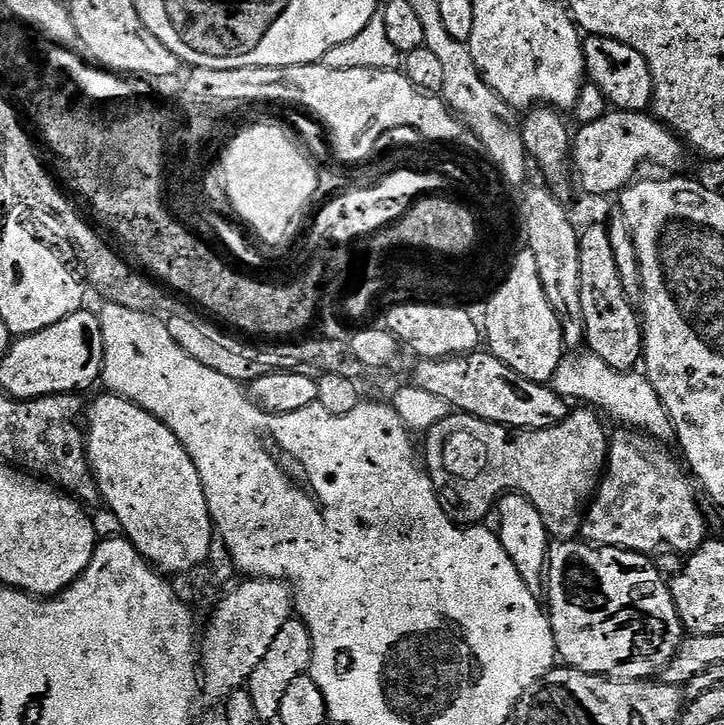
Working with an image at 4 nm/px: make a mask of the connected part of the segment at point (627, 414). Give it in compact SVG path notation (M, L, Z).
M574 354L566 356L559 364L558 370L555 371L552 387L565 399L580 400L576 402L583 402L585 405L599 410L605 417L607 417L606 415L613 416L614 419L624 423L621 425L641 434L647 434L657 442L675 441L676 431L672 425L670 414L658 398L658 390L654 390L654 386L650 386L643 371L619 372L606 366L606 362L602 362L602 358L584 354L584 357L579 360Z

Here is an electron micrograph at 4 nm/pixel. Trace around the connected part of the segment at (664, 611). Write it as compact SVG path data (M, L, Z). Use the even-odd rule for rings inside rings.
M583 539L562 540L553 543L548 549L548 570L546 573L546 611L548 620L554 630L554 642L559 659L567 667L577 668L583 672L589 672L595 676L608 676L611 680L651 680L659 677L670 658L678 650L678 646L684 641L684 623L680 620L678 610L674 606L674 598L669 581L661 575L659 569L651 559L643 552L631 552L625 548L605 548L585 542Z

